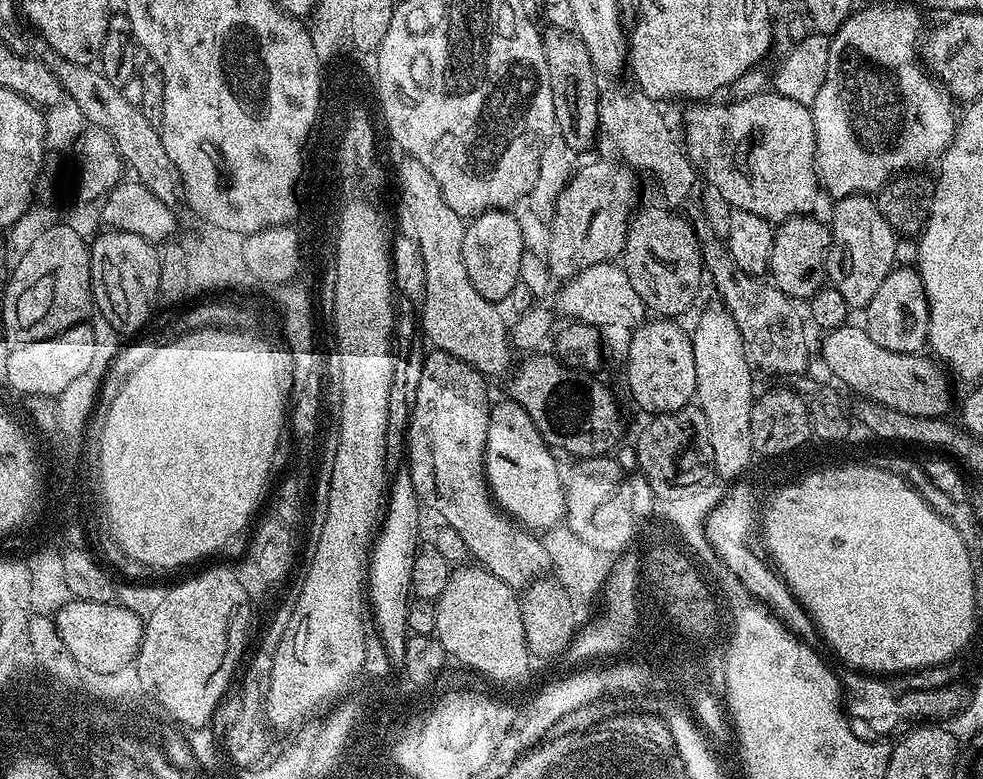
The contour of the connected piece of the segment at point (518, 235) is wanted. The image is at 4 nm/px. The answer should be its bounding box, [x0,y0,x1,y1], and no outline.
[462,210,524,302]

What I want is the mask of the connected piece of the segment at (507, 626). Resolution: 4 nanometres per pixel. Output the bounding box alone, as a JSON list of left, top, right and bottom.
[435,566,530,680]

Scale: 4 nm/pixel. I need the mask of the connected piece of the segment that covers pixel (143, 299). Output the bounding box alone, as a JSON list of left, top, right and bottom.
[90,230,160,334]

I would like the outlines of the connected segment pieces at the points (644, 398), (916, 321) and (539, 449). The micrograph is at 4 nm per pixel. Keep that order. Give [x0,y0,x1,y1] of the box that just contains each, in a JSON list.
[[628,318,696,414],[866,267,928,353],[484,403,565,530]]

